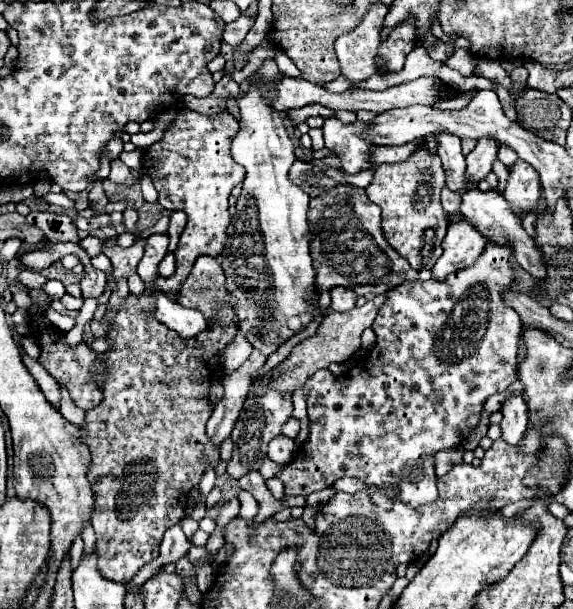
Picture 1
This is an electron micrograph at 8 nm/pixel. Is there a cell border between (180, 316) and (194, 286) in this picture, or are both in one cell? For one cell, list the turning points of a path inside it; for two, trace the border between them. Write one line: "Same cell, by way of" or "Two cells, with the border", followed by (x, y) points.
Two cells, with the border (176, 302), (179, 303), (179, 305), (183, 305), (183, 307), (197, 309), (197, 311), (203, 313), (205, 319), (207, 320), (208, 328)

